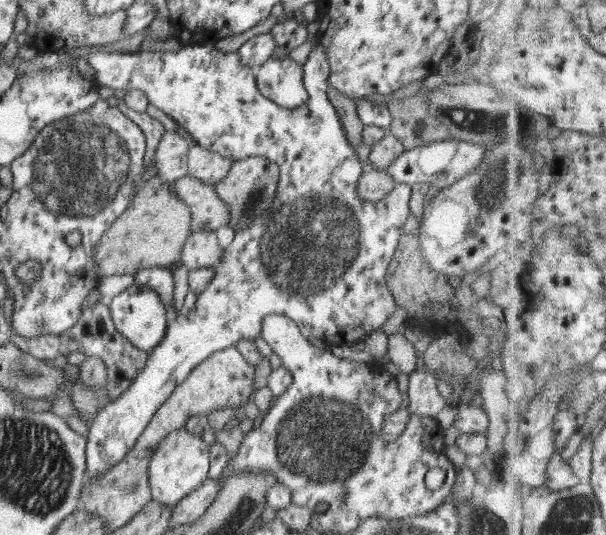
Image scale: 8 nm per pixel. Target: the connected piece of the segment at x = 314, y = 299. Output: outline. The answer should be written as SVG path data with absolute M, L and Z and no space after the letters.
M318 43L314 50L309 54L307 62L303 65L303 83L304 88L307 90L307 101L299 108L288 109L285 107L279 107L273 101L263 97L258 90L256 84L256 78L254 77L255 69L245 67L241 64L238 52L222 52L215 48L213 44L197 44L197 45L184 45L184 48L178 51L168 52L140 52L132 54L123 53L119 49L108 49L105 52L90 54L88 57L89 66L91 66L95 72L95 81L100 85L106 85L115 89L141 89L147 96L148 103L155 105L173 118L176 123L183 127L185 131L189 132L192 139L197 141L197 145L204 147L209 151L213 151L228 157L233 162L242 160L251 156L266 157L269 161L276 163L280 167L280 180L276 191L276 198L270 209L267 212L261 213L261 217L254 217L253 221L249 222L249 225L242 225L241 229L235 229L235 237L231 244L225 249L225 254L221 257L220 261L215 265L216 274L210 282L210 284L204 289L204 293L200 293L193 300L193 306L186 307L181 313L170 317L168 320L168 326L166 334L163 336L160 344L157 344L148 355L147 363L145 367L140 371L140 374L133 380L133 383L115 400L111 401L109 405L106 405L95 415L95 419L91 422L86 437L86 475L89 481L97 481L101 479L107 469L113 469L113 465L119 465L119 462L129 453L129 449L133 449L135 443L138 443L138 439L141 433L145 431L145 427L149 425L149 421L154 417L155 413L159 410L159 407L163 405L167 398L171 395L171 392L179 385L188 375L189 372L198 366L204 359L207 359L212 353L221 351L229 346L237 345L241 339L253 339L260 336L261 322L265 315L287 315L290 317L300 329L300 332L306 338L317 337L322 339L329 345L346 345L351 346L356 341L363 341L365 336L370 333L381 331L379 327L391 317L394 311L397 309L395 298L391 291L389 291L386 284L384 275L386 274L387 266L392 260L393 252L399 244L402 230L409 217L409 197L411 197L411 186L409 184L397 184L383 199L371 200L360 197L358 191L356 191L356 183L358 182L361 174L367 170L358 158L358 154L355 149L348 142L345 135L345 130L341 125L337 110L334 105L329 101L328 79L330 75L329 60L327 52L322 43Z

